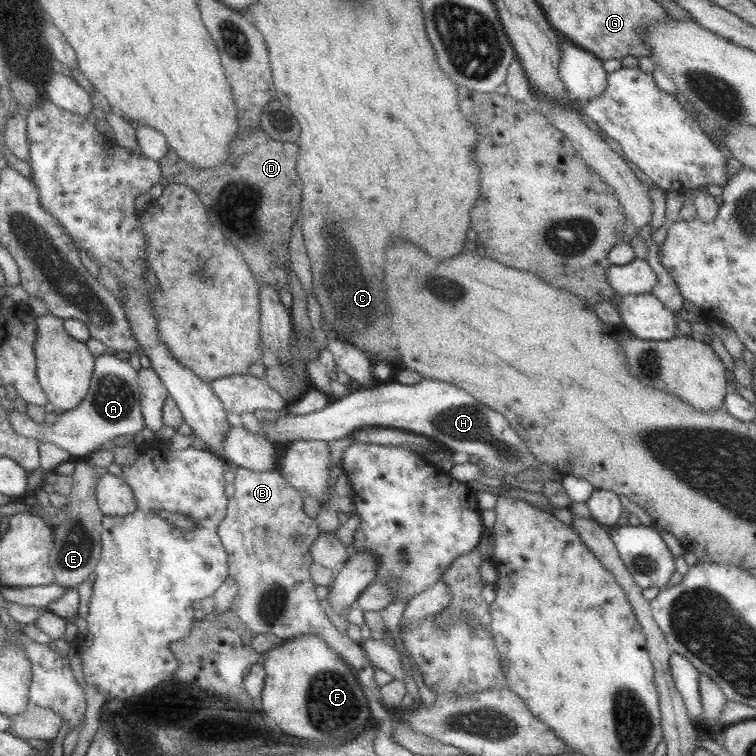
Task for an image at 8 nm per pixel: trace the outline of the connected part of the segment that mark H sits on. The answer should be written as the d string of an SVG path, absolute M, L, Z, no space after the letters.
M423 379L407 385L396 380L378 383L377 386L360 388L335 399L323 409L302 415L279 416L272 421L260 421L267 440L277 443L295 440L320 440L324 443L349 436L363 427L385 427L409 431L435 440L447 452L465 452L481 460L492 473L509 474L506 486L515 486L515 475L527 468L539 468L547 472L541 482L551 482L555 476L553 467L535 459L529 447L513 431L499 412L487 408L463 389L435 379Z

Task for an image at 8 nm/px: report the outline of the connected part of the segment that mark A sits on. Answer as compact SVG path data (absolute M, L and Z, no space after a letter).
M108 353L94 356L93 372L89 388L85 396L75 405L57 416L56 422L39 425L12 408L4 410L11 428L25 438L35 438L37 443L53 442L57 448L65 450L71 456L85 456L99 449L108 447L115 436L125 436L143 430L144 422L139 406L139 386L137 384L137 371L128 360L121 360Z

